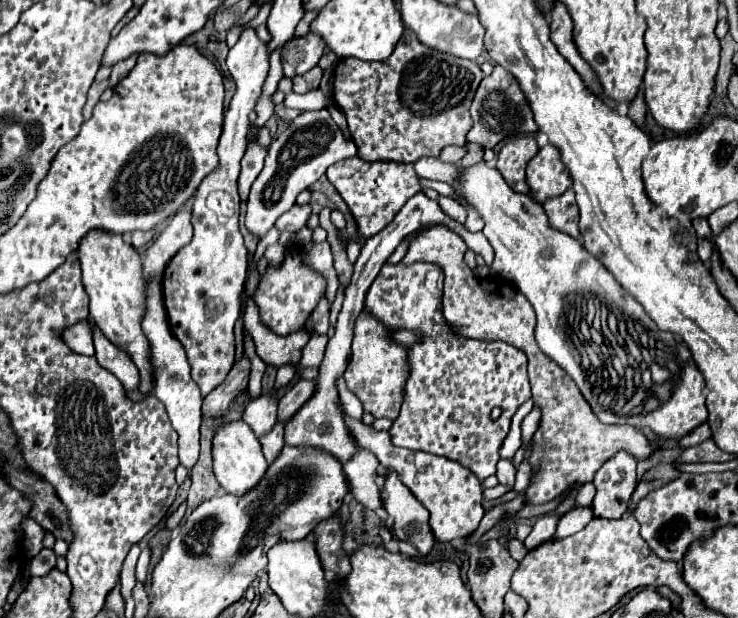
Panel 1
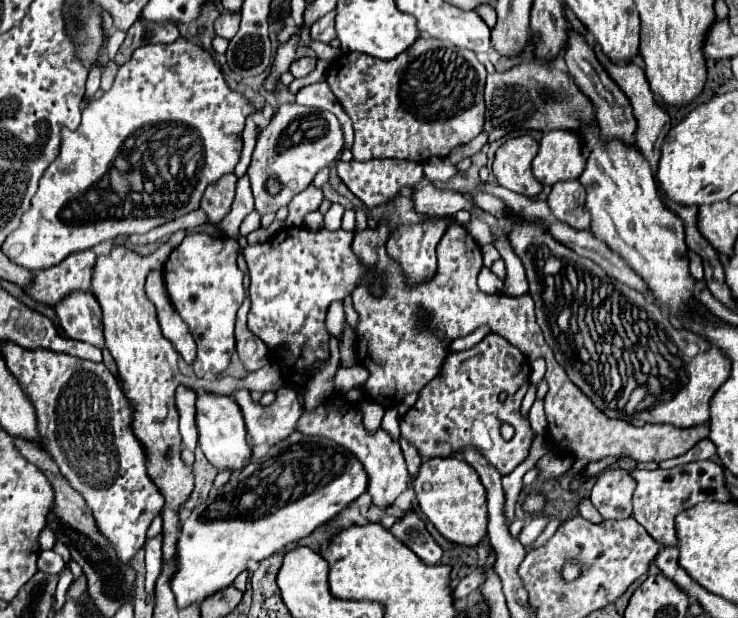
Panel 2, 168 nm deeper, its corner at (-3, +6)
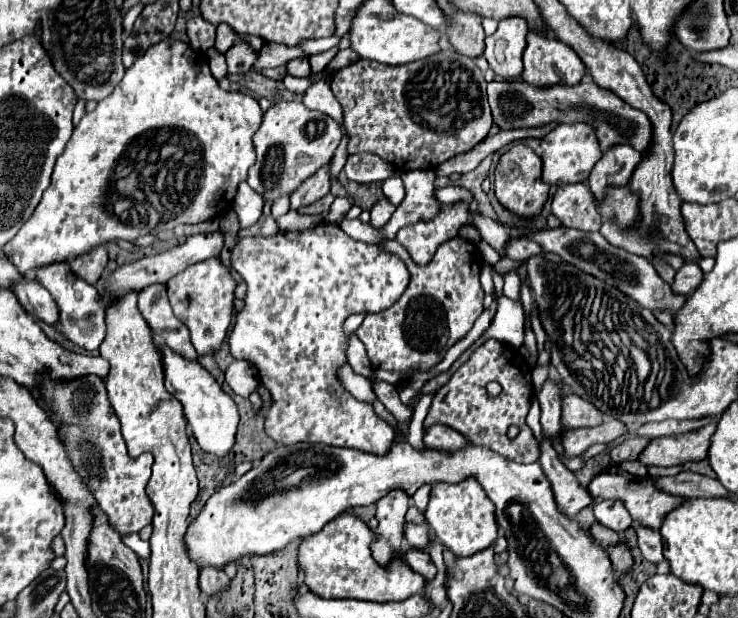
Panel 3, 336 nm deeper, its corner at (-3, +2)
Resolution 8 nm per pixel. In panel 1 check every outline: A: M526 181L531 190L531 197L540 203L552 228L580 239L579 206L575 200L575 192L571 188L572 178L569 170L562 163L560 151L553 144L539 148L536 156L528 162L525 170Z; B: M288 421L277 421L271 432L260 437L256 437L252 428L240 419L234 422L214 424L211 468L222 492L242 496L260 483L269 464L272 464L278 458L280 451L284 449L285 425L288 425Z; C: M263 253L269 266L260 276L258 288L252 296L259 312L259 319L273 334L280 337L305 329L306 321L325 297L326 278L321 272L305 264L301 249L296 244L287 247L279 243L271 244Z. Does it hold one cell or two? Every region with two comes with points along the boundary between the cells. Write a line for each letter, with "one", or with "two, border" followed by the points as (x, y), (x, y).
A: two, border (570, 188), (554, 197), (548, 198), (541, 205)
B: two, border (258, 437), (257, 440), (260, 444), (261, 452), (268, 464)
C: two, border (285, 247), (280, 263), (278, 265), (269, 265)

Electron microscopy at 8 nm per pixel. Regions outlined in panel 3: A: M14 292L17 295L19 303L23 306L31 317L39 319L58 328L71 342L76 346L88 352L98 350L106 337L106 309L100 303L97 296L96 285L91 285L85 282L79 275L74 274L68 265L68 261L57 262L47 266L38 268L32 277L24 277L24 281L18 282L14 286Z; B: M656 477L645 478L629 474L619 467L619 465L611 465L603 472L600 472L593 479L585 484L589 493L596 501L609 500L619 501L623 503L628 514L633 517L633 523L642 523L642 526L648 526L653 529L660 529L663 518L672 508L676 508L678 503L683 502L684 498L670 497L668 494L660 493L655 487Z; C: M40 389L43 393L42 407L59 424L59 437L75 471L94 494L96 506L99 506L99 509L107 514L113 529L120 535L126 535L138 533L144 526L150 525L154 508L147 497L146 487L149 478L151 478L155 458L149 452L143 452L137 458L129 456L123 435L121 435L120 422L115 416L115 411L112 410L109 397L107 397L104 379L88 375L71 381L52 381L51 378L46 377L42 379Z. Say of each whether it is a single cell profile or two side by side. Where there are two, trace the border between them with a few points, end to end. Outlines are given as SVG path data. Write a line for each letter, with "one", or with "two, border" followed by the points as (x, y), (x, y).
A: two, border (33, 276), (50, 293), (58, 307), (59, 319), (57, 327)
B: one
C: one

